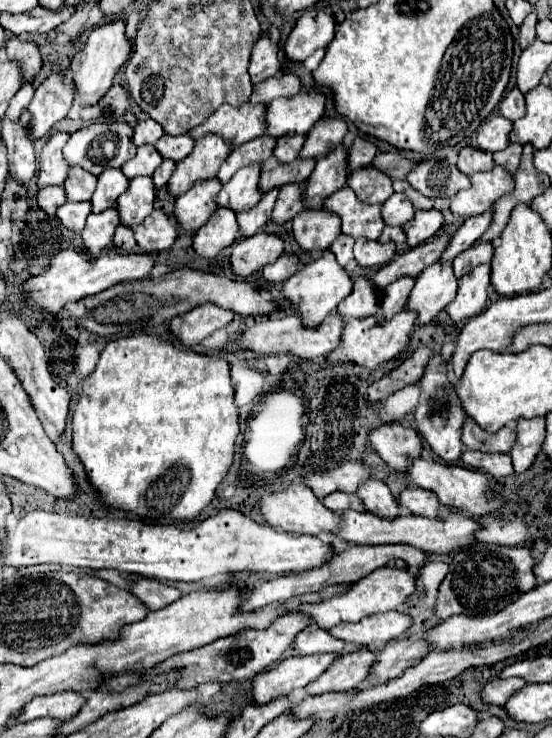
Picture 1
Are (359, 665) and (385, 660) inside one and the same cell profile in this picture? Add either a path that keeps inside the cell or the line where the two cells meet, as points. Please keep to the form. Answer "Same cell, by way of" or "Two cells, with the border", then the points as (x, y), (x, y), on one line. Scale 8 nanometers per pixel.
Two cells, with the border (355, 693), (355, 690), (360, 685), (362, 685), (363, 680), (365, 680), (367, 674), (369, 674), (371, 666), (374, 664), (375, 661), (376, 651)

